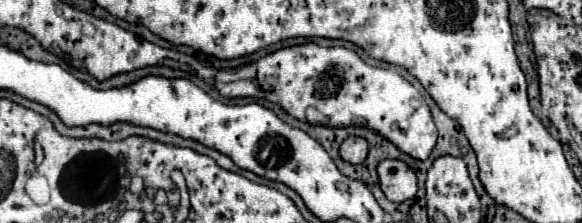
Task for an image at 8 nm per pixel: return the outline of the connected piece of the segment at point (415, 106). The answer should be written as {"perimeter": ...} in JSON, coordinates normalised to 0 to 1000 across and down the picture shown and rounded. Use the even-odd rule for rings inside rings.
{"perimeter":[[[527,193],[527,202],[479,220],[442,274],[442,336],[435,354],[383,381],[383,435],[390,435],[390,444],[452,435],[452,444],[462,444],[462,453],[483,471],[483,489],[490,507],[497,507],[500,525],[507,525],[514,543],[524,543],[524,489],[534,471],[534,480],[545,480],[552,507],[558,507],[569,534],[572,570],[627,561],[627,570],[648,587],[651,605],[658,605],[665,632],[672,632],[686,677],[699,686],[710,713],[723,713],[723,722],[730,722],[741,695],[741,677],[751,641],[751,570],[741,534],[737,480],[727,453],[723,417],[703,363],[696,363],[686,327],[668,318],[668,309],[637,300],[593,211],[548,211],[541,193]]]}

